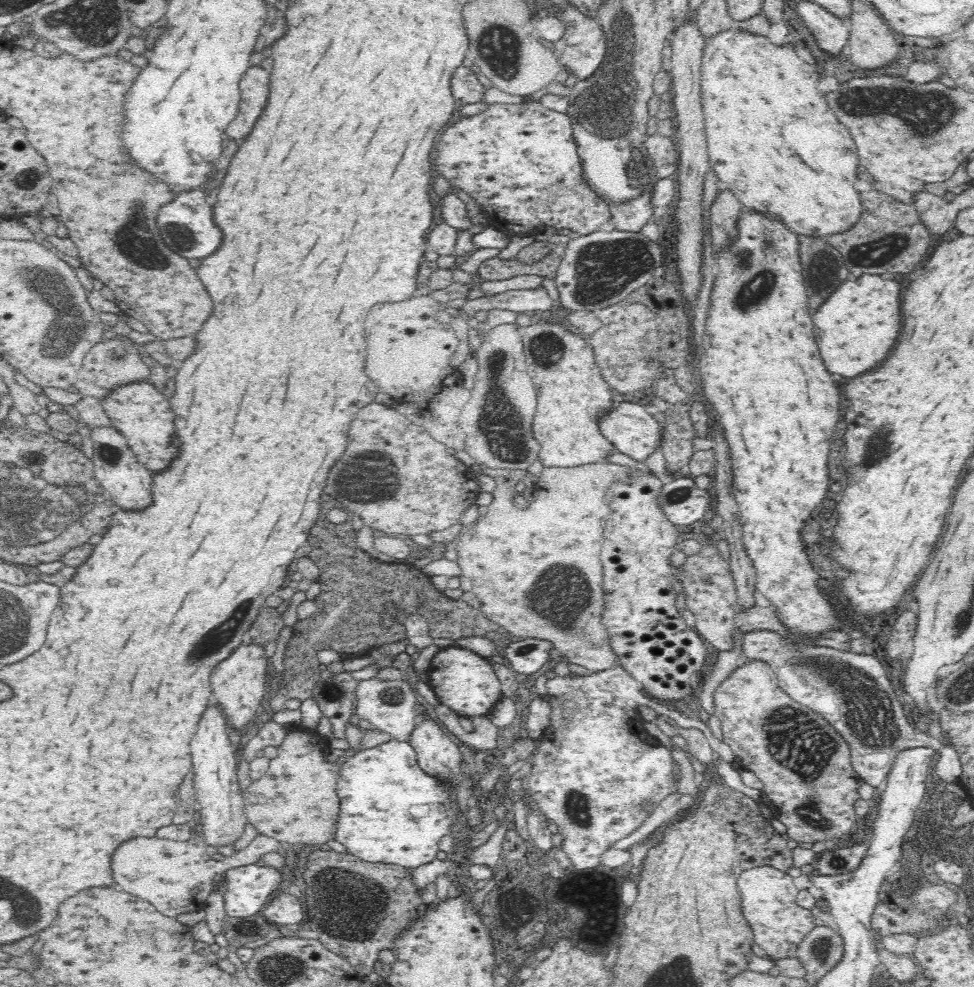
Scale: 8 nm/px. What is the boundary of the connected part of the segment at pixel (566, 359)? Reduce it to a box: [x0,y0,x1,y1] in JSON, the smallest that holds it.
[520,314,617,467]

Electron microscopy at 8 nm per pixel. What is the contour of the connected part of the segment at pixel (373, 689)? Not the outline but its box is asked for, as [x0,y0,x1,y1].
[355,677,417,741]

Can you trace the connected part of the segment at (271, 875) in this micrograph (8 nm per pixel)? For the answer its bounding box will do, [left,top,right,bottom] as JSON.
[224,863,292,918]

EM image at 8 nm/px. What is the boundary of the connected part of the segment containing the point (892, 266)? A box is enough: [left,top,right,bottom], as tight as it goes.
[827,190,937,278]

